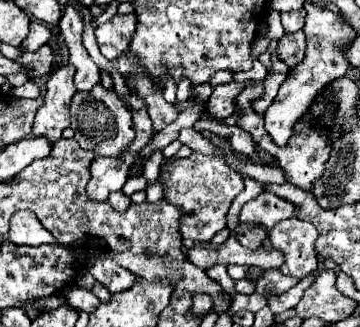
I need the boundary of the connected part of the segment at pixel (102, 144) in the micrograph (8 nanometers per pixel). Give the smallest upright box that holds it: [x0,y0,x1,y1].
[71,84,135,156]

